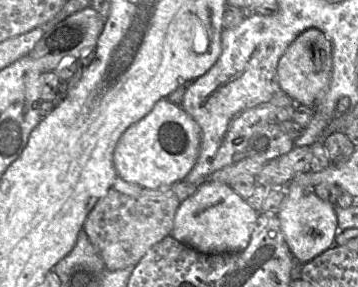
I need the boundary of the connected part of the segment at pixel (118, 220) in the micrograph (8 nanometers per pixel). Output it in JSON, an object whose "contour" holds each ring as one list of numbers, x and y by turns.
{"contour":[[180,181,156,189,143,188,137,196,129,196,110,188,88,214,82,230,108,270,134,268,156,243,171,235,177,209,198,188,196,184]]}

